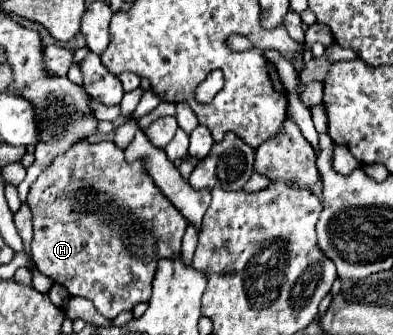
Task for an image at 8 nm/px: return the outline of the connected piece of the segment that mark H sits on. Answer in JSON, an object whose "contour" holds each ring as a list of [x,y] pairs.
{"contour":[[[115,142],[73,144],[35,180],[27,204],[33,214],[31,252],[39,272],[65,286],[69,296],[91,300],[105,318],[115,318],[121,310],[133,310],[139,302],[149,302],[157,262],[181,254],[181,240],[187,230],[185,218],[153,184],[143,162],[129,164]]]}

